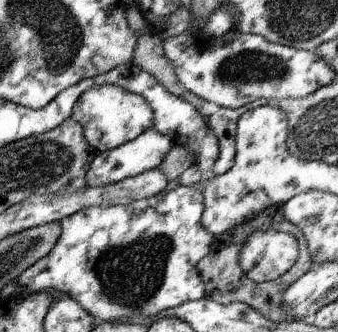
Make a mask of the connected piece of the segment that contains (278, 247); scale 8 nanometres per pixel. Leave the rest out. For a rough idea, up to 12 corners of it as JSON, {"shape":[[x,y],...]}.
{"shape":[[257,226],[240,266],[256,283],[292,268],[298,241]]}

